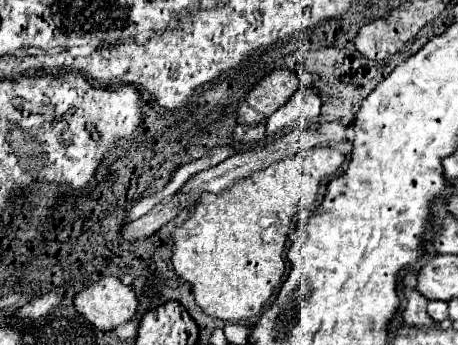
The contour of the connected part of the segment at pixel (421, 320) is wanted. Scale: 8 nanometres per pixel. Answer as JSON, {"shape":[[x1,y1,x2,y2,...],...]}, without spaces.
{"shape":[[406,287,404,289,406,295,406,305,404,305,404,321,410,327,426,327,426,325,436,325,432,323,432,317,428,315,426,307,428,307,428,299,424,295,420,295,418,291]]}

